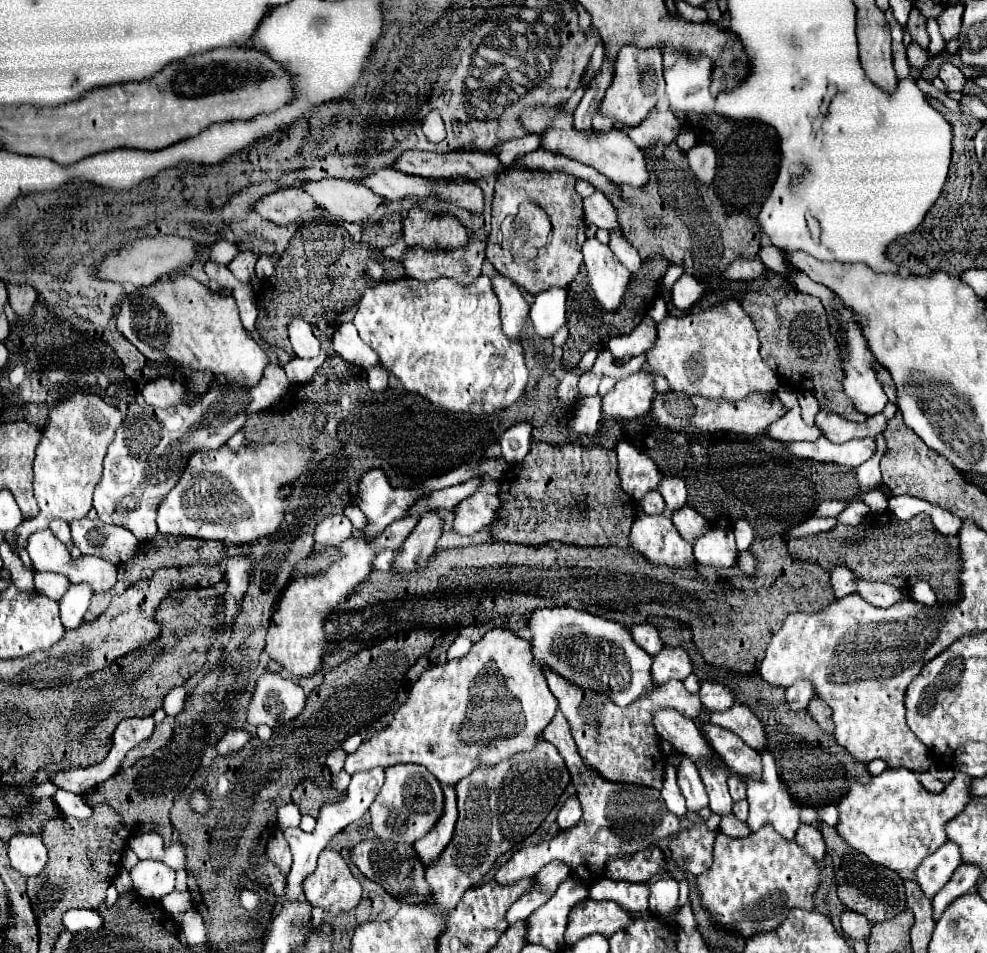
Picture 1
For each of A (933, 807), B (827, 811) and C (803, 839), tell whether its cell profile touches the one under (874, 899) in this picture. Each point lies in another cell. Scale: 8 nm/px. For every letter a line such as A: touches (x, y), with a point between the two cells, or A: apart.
A: touches (863, 853)
B: touches (827, 824)
C: touches (823, 839)

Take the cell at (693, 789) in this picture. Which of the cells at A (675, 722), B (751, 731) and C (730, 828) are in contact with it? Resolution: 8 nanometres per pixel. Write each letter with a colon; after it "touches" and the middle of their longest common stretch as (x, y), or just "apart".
A: touches (688, 757)
B: apart
C: apart

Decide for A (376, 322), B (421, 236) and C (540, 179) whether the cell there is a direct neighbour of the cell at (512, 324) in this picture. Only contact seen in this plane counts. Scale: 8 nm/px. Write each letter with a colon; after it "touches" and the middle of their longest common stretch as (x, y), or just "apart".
A: touches (499, 314)
B: apart
C: touches (510, 279)

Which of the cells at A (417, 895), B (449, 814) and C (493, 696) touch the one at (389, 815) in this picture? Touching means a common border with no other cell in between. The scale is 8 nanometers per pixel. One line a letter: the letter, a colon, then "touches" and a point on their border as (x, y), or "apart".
A: touches (393, 840)
B: touches (438, 818)
C: touches (420, 765)

